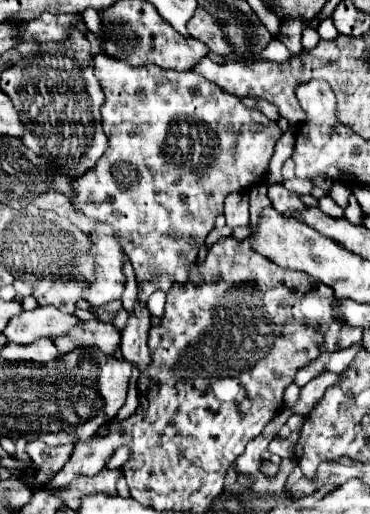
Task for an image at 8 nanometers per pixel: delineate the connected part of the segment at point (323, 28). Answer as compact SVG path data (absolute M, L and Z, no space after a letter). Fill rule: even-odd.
M327 17L327 19L323 19L323 23L319 25L319 35L321 35L321 39L323 41L329 41L329 39L337 39L337 29L335 29L335 25L333 25L333 19L331 17Z

